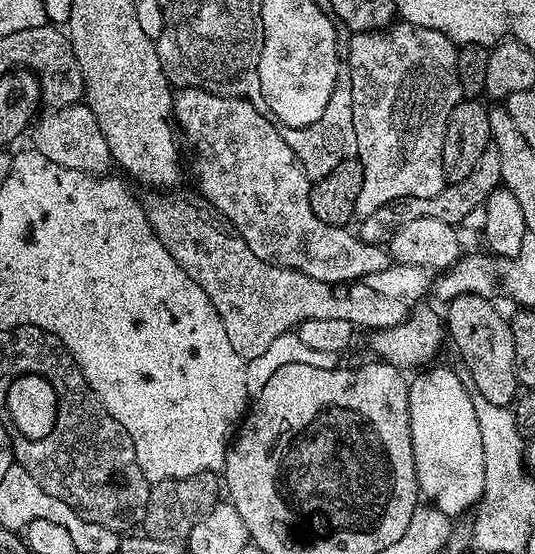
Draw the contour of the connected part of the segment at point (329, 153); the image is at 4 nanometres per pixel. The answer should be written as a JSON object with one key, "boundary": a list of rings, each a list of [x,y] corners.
{"boundary":[[[340,74],[333,90],[329,105],[312,125],[305,128],[281,127],[282,138],[296,151],[296,157],[308,175],[309,181],[315,182],[326,178],[334,166],[353,159],[358,150],[358,134],[354,130],[354,106],[352,105],[352,87],[347,75]]]}

